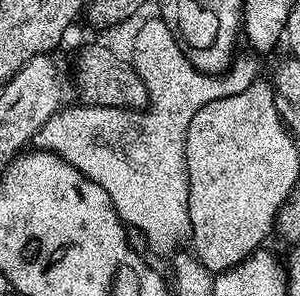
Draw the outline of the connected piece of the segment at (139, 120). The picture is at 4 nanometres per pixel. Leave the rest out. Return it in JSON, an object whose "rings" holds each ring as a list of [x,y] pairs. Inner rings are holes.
{"rings":[[[153,16],[149,22],[144,22],[140,26],[140,31],[136,34],[136,39],[132,42],[132,55],[130,61],[134,69],[138,72],[138,76],[142,76],[142,84],[146,84],[146,92],[148,93],[148,104],[143,110],[123,110],[122,108],[106,108],[105,106],[90,106],[87,104],[69,104],[63,110],[59,110],[54,116],[50,116],[50,120],[46,120],[46,124],[36,133],[34,146],[37,150],[48,150],[51,154],[56,154],[64,162],[68,162],[74,168],[78,168],[78,172],[85,174],[90,180],[94,180],[94,184],[98,184],[98,188],[106,188],[106,196],[110,196],[110,200],[116,209],[116,215],[120,217],[121,222],[127,224],[133,231],[137,230],[142,237],[148,241],[148,246],[160,258],[165,260],[171,259],[173,255],[181,249],[180,246],[192,234],[192,226],[194,230],[194,214],[190,209],[188,200],[188,169],[186,168],[186,152],[184,151],[184,141],[186,140],[186,132],[190,128],[190,120],[194,120],[194,112],[198,112],[198,108],[202,108],[206,104],[210,104],[210,100],[218,100],[226,96],[234,96],[238,92],[246,92],[246,88],[250,88],[252,82],[257,81],[260,66],[252,58],[243,58],[237,56],[232,59],[232,65],[225,70],[223,74],[204,74],[201,70],[196,70],[190,64],[190,60],[184,54],[184,49],[180,47],[172,29],[164,23],[164,19],[159,16]]]}

